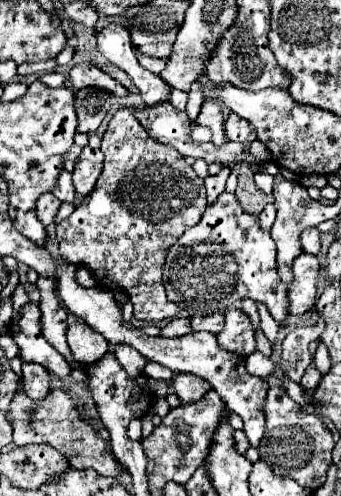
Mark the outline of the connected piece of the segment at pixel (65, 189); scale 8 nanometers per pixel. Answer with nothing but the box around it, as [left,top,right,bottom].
[52,171,76,201]

